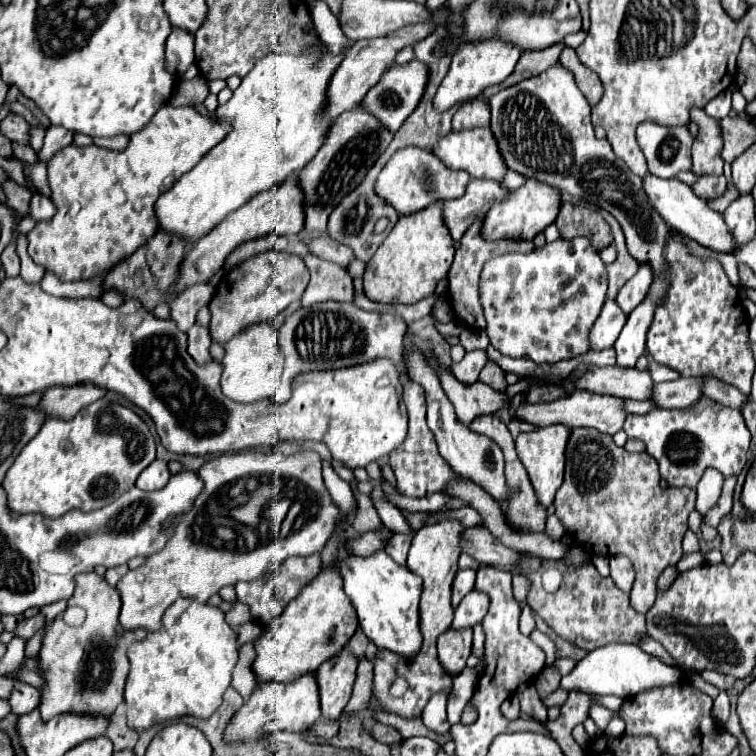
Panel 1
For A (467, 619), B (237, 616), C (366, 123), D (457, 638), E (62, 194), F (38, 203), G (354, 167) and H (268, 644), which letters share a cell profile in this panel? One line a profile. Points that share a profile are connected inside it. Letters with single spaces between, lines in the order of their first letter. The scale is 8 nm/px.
A
B
C G
D
E
F
H

